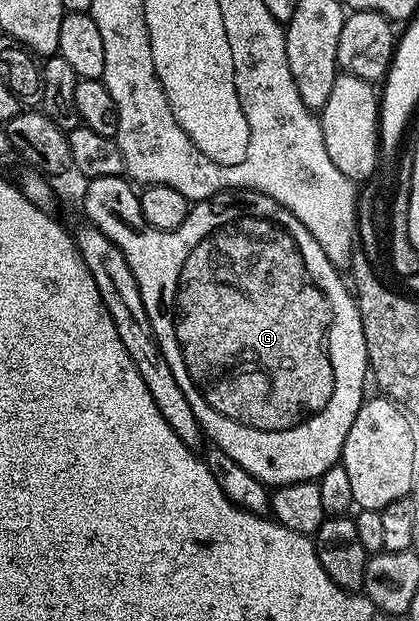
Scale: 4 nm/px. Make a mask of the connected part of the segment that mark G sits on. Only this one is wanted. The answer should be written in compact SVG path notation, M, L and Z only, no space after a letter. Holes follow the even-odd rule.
M97 176L86 183L87 191L83 194L83 214L88 223L96 226L129 260L129 268L133 271L133 280L137 280L137 288L141 292L141 300L145 304L145 312L149 316L149 324L157 336L157 344L161 352L165 352L165 360L169 360L169 368L185 392L185 400L189 400L189 408L193 408L193 416L197 416L199 426L208 439L215 441L215 446L227 458L232 458L245 473L259 482L264 482L267 488L293 484L294 482L314 482L318 480L329 468L333 468L343 456L345 436L349 436L349 428L353 428L353 420L365 401L363 385L369 382L369 367L366 354L365 334L362 331L361 316L358 308L351 309L351 330L345 334L331 334L333 328L333 304L323 290L323 286L315 284L315 278L307 276L307 262L297 258L293 246L289 242L287 232L273 230L285 226L283 222L275 222L275 218L261 216L253 218L253 214L261 212L281 212L282 205L277 204L269 196L256 190L222 190L211 198L196 202L191 207L189 216L185 216L185 224L181 228L172 230L158 230L150 226L141 216L139 194L134 190L132 183L123 176ZM277 248L287 248L287 272L279 270L279 262L271 262L271 254Z

